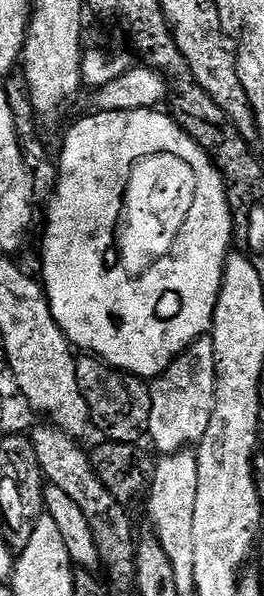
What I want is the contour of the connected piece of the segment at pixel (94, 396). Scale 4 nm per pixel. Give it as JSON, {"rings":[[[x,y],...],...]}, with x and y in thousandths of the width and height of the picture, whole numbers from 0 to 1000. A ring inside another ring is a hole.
{"rings":[[[360,597],[292,599],[288,629],[295,651],[326,671],[345,713],[367,715],[405,740],[527,743],[530,733],[542,737],[557,730],[576,658],[549,636],[523,634],[511,628],[481,628],[473,621],[443,621]]]}

